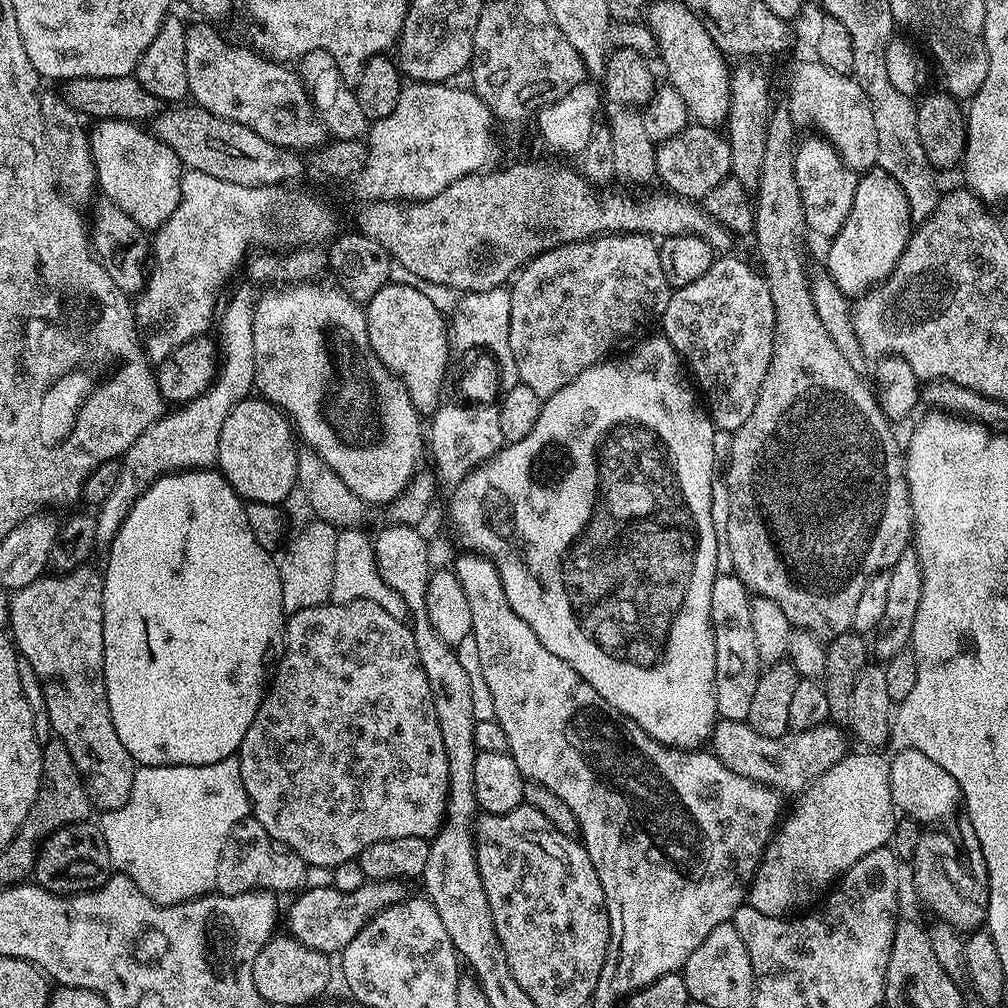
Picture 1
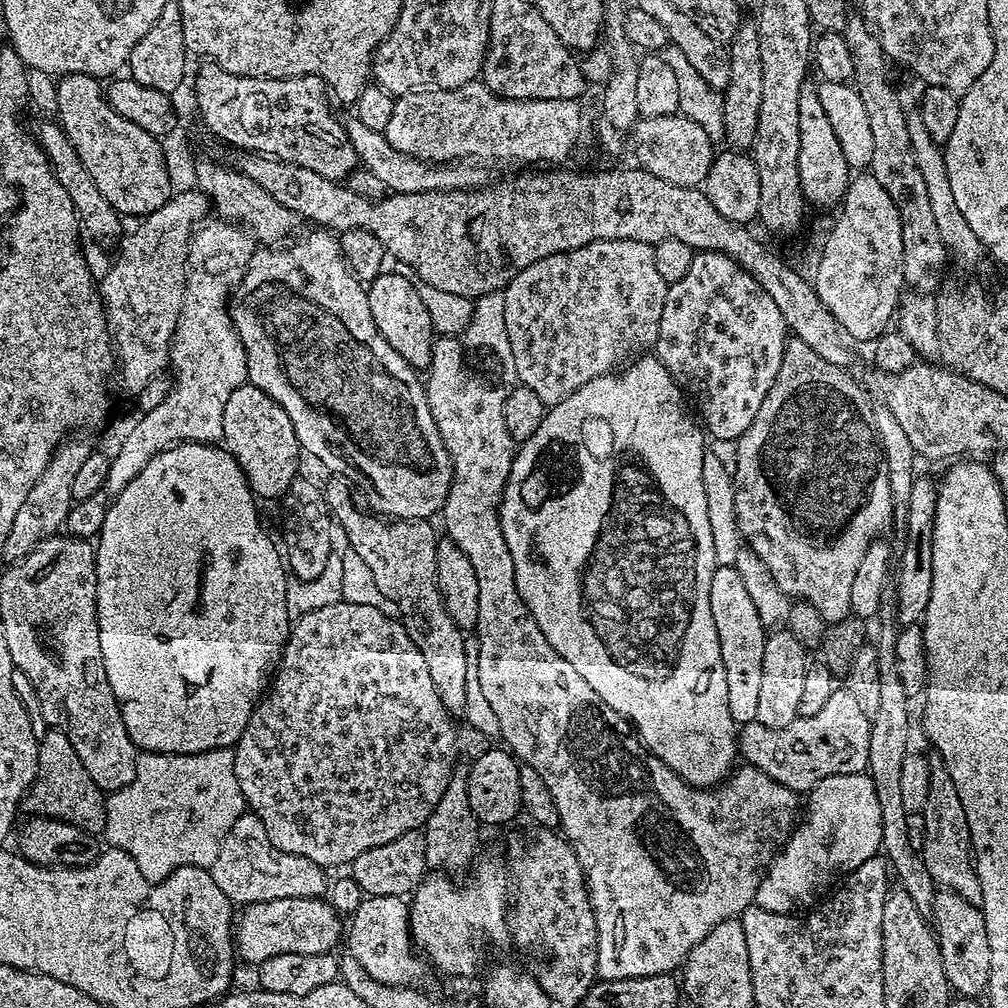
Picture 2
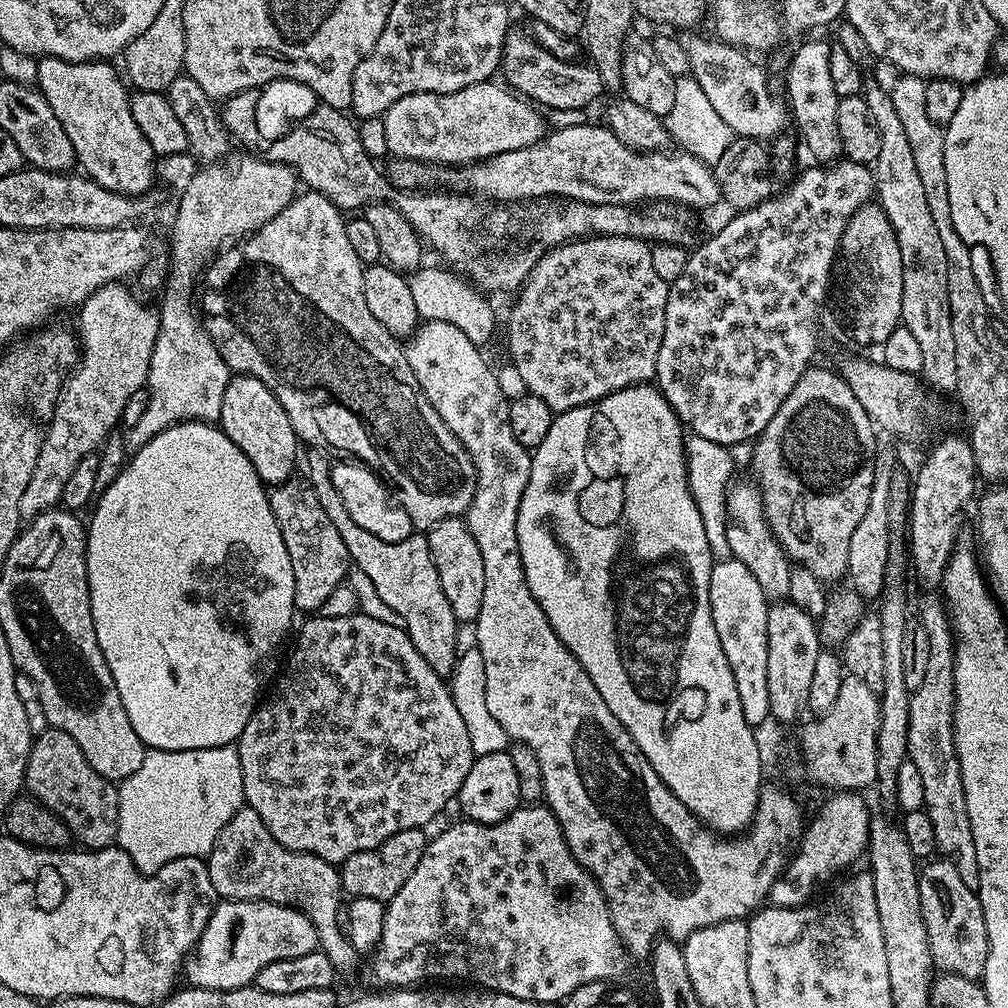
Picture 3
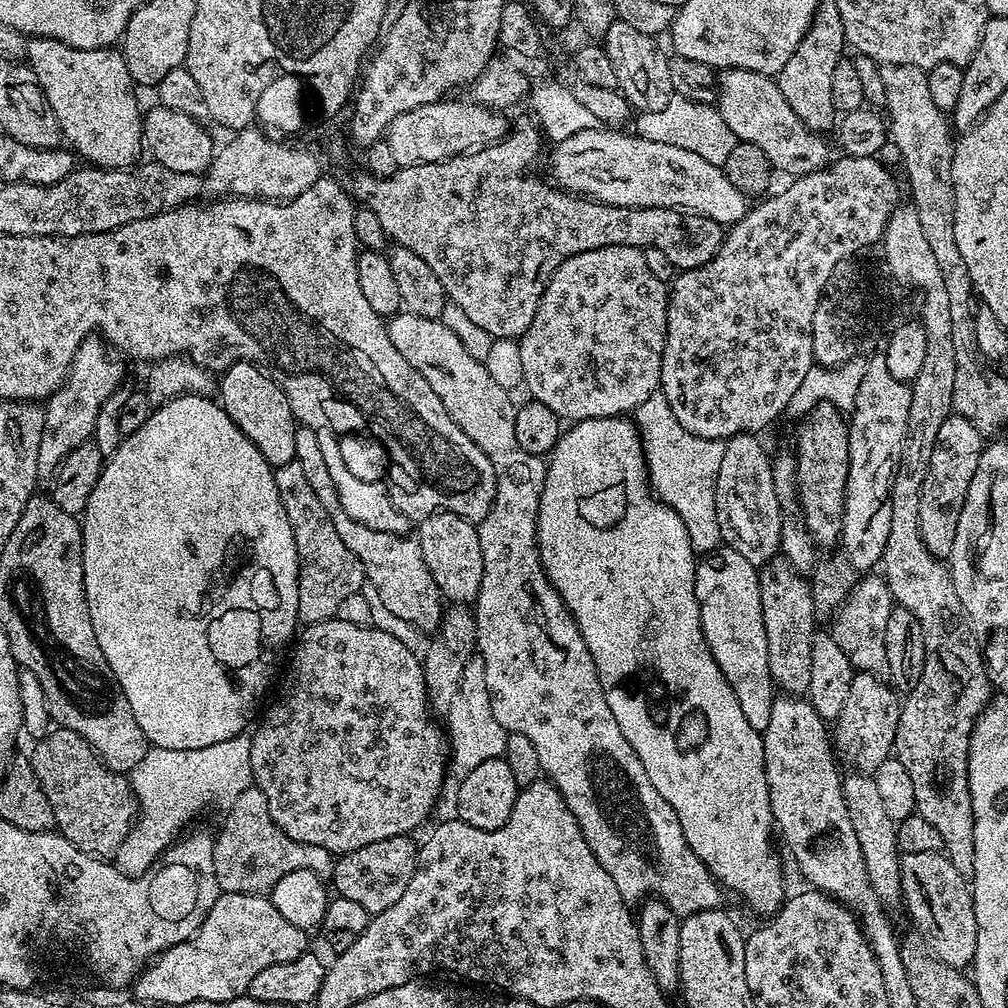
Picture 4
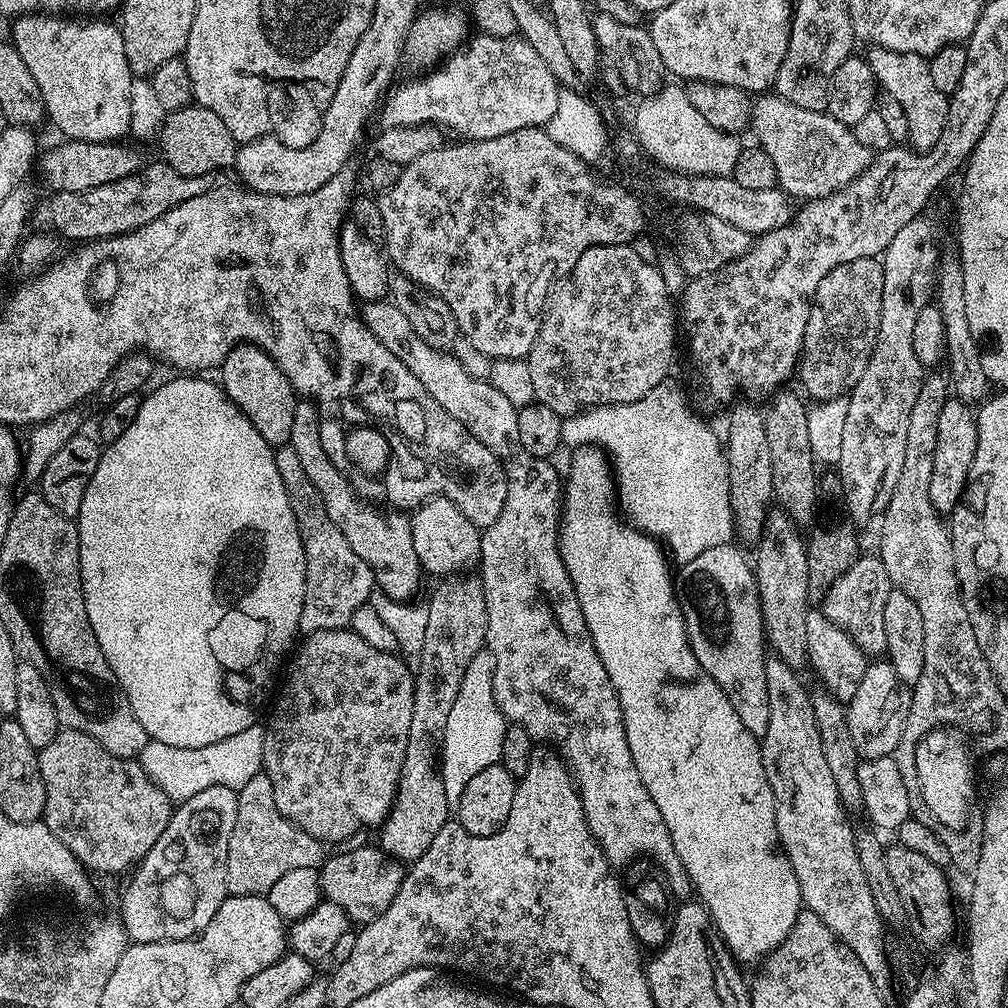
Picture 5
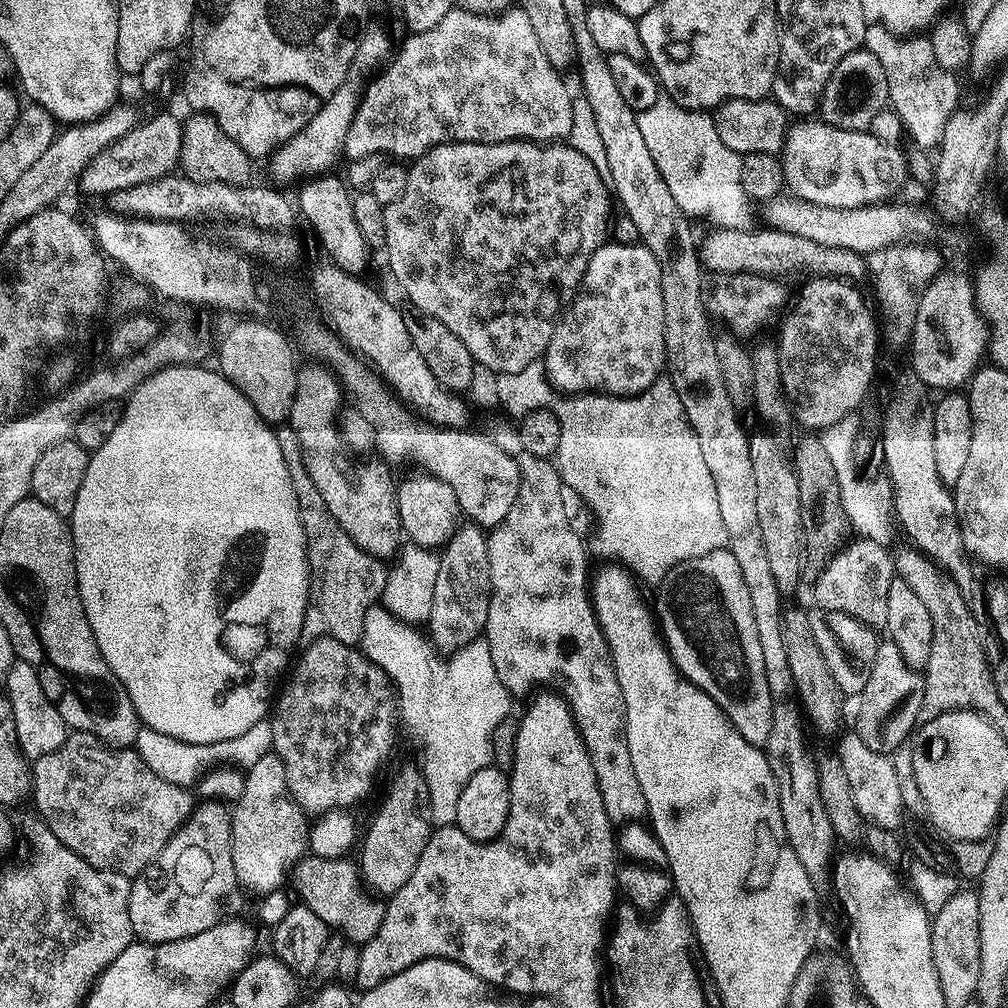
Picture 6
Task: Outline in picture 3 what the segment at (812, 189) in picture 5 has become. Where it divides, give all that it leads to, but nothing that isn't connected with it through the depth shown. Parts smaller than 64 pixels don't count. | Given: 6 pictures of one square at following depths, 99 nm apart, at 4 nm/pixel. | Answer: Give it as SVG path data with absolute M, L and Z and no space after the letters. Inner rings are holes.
M685 35L681 41L689 62L689 75L698 82L716 113L737 137L770 140L785 131L788 112L770 90L765 72L743 49L722 43L713 37Z

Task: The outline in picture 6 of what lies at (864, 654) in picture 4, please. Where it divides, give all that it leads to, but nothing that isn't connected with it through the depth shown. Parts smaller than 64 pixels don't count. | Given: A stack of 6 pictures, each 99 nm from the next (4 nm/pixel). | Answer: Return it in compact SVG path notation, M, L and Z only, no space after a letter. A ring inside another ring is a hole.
M863 538L853 539L833 556L820 575L815 577L812 596L815 607L850 614L868 628L886 629L886 594L894 579L894 556L878 542Z

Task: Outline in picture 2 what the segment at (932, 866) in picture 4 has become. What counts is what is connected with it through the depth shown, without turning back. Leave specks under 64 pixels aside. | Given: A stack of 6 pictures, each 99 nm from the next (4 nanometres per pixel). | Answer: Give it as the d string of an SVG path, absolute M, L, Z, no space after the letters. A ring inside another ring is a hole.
M942 890L937 893L933 912L932 922L949 987L967 999L983 997L988 991L992 969L983 911L971 899L951 890Z

